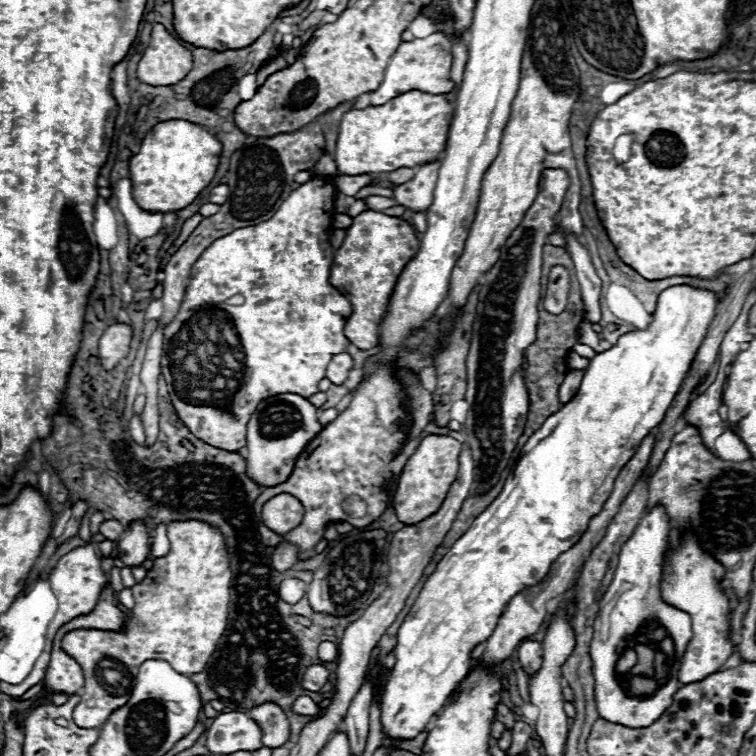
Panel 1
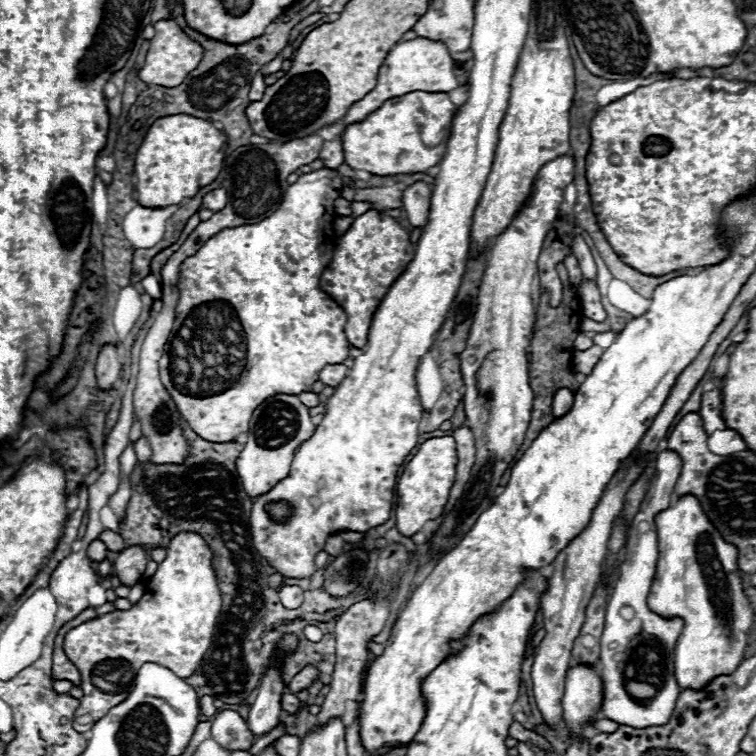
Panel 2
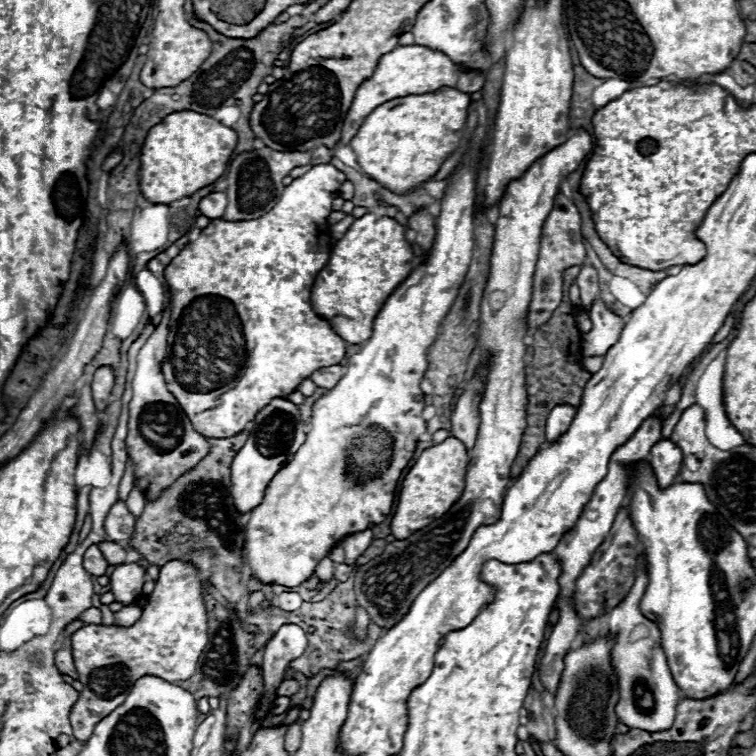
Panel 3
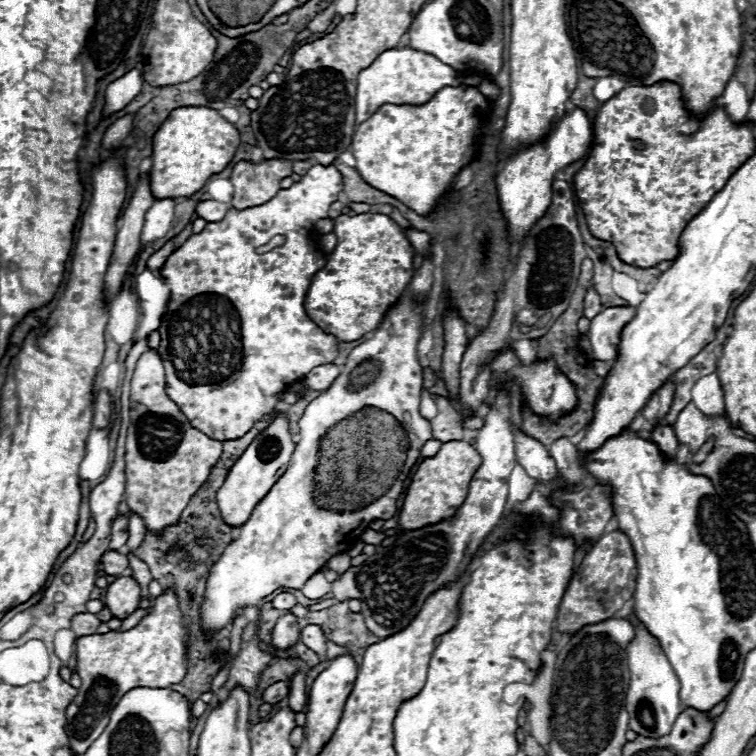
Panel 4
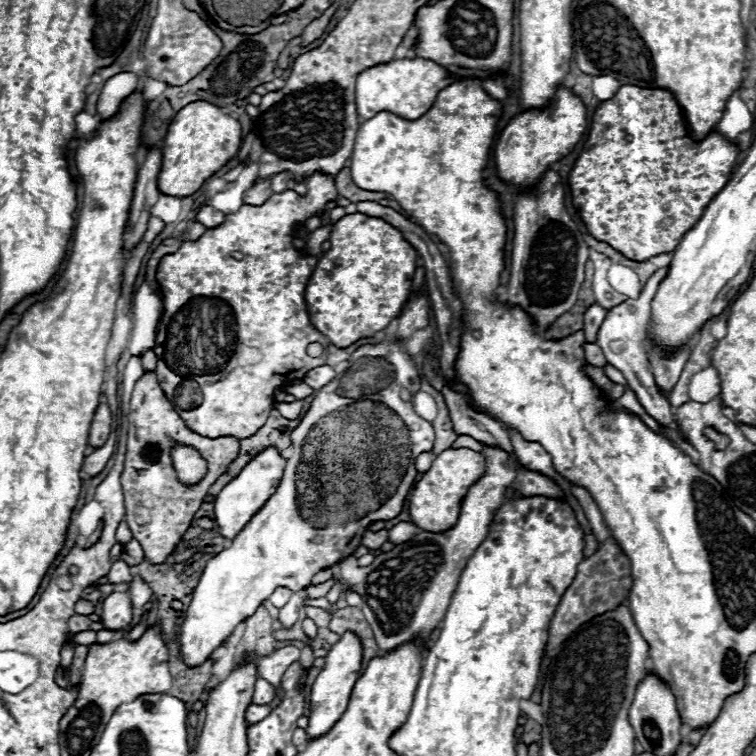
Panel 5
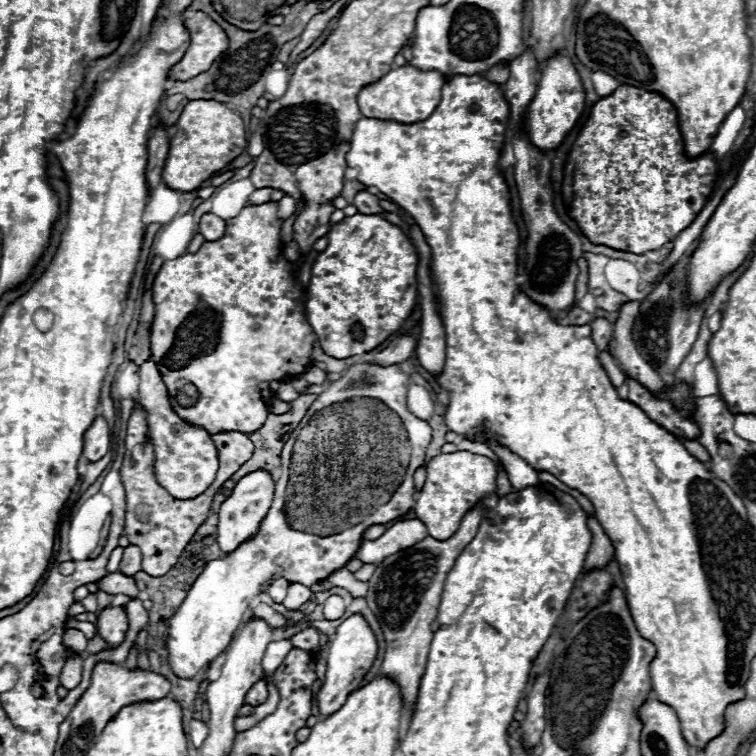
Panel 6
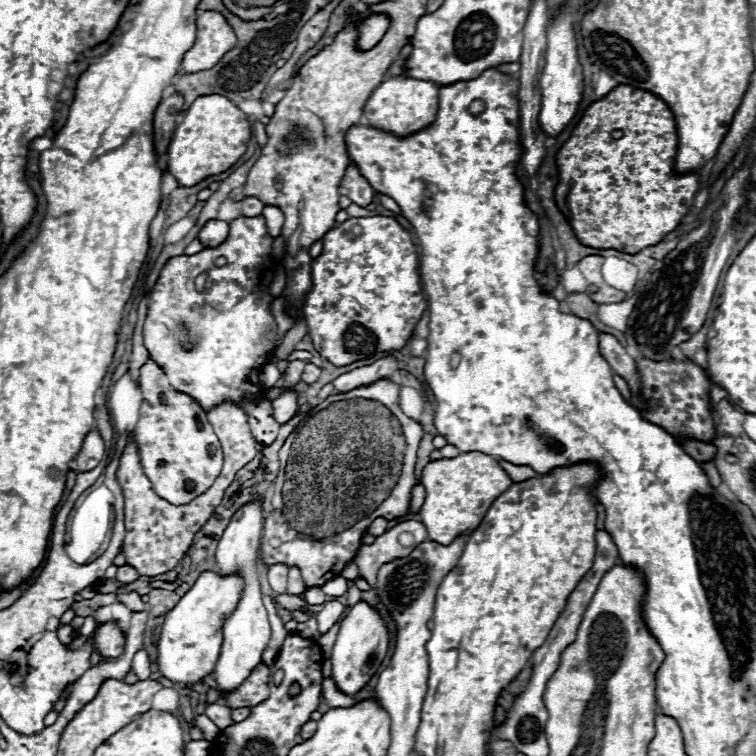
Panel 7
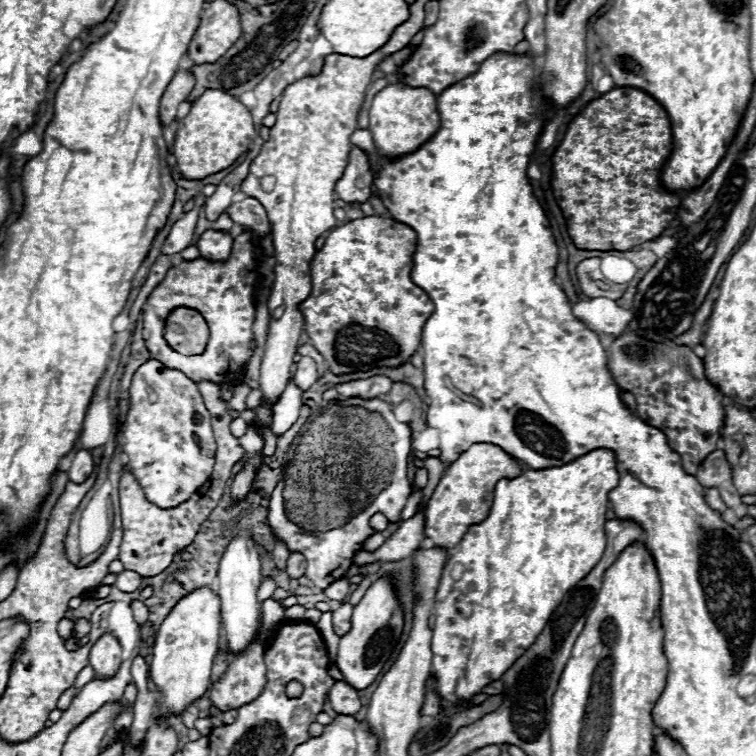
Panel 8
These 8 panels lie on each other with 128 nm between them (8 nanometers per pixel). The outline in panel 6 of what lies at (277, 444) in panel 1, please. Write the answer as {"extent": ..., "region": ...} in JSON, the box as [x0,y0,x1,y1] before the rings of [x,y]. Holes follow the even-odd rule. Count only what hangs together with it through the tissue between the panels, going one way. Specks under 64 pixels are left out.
{"extent":[216,470,274,554],"region":[[[264,470],[246,474],[236,484],[236,488],[232,490],[230,498],[222,504],[220,514],[218,514],[218,538],[216,538],[216,542],[220,544],[220,550],[224,554],[234,552],[242,542],[256,536],[256,532],[260,530],[260,522],[264,520],[264,516],[272,504],[272,494],[274,494],[274,482],[272,482],[272,476]]]}

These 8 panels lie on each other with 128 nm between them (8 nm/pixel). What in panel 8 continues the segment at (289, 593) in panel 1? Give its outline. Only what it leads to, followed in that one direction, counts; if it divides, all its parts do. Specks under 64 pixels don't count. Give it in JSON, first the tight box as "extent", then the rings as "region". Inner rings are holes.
{"extent":[272,540,288,568],"region":[[[278,540],[276,546],[274,546],[274,550],[272,550],[272,554],[274,554],[276,566],[278,568],[284,568],[286,566],[286,560],[288,560],[288,546],[282,540]]]}

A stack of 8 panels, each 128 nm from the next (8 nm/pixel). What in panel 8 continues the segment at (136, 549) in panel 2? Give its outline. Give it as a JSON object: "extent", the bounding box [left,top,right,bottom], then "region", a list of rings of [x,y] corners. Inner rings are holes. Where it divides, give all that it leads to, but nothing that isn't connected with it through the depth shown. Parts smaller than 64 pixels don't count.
{"extent":[90,634,122,680],"region":[[[104,634],[90,650],[90,666],[94,668],[96,672],[96,678],[100,680],[106,680],[106,678],[112,678],[120,664],[122,664],[122,648],[118,644],[118,640],[112,636],[112,634]]]}

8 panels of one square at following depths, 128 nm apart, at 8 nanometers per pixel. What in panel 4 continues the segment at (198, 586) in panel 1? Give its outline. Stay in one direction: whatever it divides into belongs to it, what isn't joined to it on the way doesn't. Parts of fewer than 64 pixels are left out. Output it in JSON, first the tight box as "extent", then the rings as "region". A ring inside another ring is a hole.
{"extent":[66,592,188,754],"region":[[[172,592],[156,598],[154,608],[138,626],[126,632],[90,634],[76,640],[76,670],[82,680],[76,698],[66,710],[66,734],[72,754],[84,754],[104,732],[112,708],[132,688],[168,688],[186,674],[186,638],[188,632]]]}

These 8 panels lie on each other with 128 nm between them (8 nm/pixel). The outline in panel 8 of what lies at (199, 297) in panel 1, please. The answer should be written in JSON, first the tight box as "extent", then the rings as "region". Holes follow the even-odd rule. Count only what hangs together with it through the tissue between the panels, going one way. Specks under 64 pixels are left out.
{"extent":[142,230,260,382],"region":[[[246,230],[242,236],[234,240],[232,254],[226,262],[218,264],[204,258],[196,258],[190,262],[184,260],[180,266],[174,266],[166,272],[166,278],[154,288],[154,292],[148,296],[142,308],[142,336],[154,360],[160,360],[164,366],[184,372],[194,382],[234,382],[236,374],[244,372],[244,366],[252,356],[248,342],[254,338],[252,322],[256,306],[252,298],[252,286],[258,278],[258,248],[260,246],[256,242],[256,236],[250,230]],[[178,306],[198,310],[210,328],[210,340],[206,344],[206,350],[198,356],[178,354],[164,340],[166,318]]]}

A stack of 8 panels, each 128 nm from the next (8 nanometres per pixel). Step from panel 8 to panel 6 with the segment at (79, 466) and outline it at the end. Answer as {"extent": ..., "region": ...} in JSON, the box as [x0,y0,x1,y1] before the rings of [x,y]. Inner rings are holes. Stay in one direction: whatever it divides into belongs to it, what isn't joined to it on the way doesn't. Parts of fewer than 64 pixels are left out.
{"extent":[82,416,110,462],"region":[[[98,416],[84,434],[82,456],[88,462],[96,462],[108,452],[108,446],[110,446],[110,430],[108,430],[106,420],[102,416]]]}

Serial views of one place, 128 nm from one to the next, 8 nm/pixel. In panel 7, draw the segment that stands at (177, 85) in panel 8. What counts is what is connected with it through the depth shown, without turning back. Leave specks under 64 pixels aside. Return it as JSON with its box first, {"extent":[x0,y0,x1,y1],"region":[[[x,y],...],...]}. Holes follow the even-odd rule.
{"extent":[154,92,184,154],"region":[[[172,92],[170,96],[164,96],[162,102],[156,108],[154,114],[154,148],[160,154],[168,150],[168,144],[172,140],[172,134],[176,130],[176,116],[184,108],[184,96],[180,92]]]}

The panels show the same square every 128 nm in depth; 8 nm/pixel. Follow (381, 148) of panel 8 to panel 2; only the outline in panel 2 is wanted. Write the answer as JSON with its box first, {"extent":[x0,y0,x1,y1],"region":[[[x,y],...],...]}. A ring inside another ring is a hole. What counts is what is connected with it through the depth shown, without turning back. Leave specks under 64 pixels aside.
{"extent":[320,38,460,168],"region":[[[416,38],[410,42],[398,42],[386,56],[384,64],[380,66],[378,72],[378,82],[376,88],[372,88],[372,92],[368,92],[364,98],[360,98],[356,104],[352,104],[344,116],[344,128],[348,124],[360,122],[364,120],[364,116],[368,116],[370,112],[374,112],[376,108],[380,108],[380,104],[384,104],[390,98],[408,94],[408,92],[450,92],[454,88],[460,86],[458,76],[454,74],[454,60],[448,54],[448,48],[442,42],[434,42],[434,40],[426,40],[426,38]],[[338,134],[334,140],[326,140],[320,150],[320,160],[324,162],[324,168],[338,168],[344,162],[344,148],[342,148],[342,134]]]}

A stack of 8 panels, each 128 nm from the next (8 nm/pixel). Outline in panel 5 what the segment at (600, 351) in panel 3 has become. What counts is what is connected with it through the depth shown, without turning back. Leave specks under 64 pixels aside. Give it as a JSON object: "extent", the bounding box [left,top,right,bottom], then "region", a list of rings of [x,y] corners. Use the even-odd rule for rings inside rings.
{"extent":[596,264,676,426],"region":[[[670,264],[664,266],[664,268],[658,268],[650,280],[646,282],[642,294],[638,300],[626,300],[624,304],[618,304],[616,308],[610,308],[600,330],[598,330],[598,340],[596,344],[602,348],[604,352],[604,358],[608,360],[608,364],[612,364],[614,368],[618,368],[626,382],[630,384],[630,388],[634,390],[634,394],[638,396],[638,402],[644,406],[644,410],[654,418],[658,420],[660,424],[664,426],[676,426],[674,422],[674,412],[672,412],[672,406],[668,402],[668,396],[662,394],[662,390],[656,386],[656,380],[650,372],[650,364],[648,364],[648,358],[646,358],[646,350],[644,350],[644,338],[646,338],[646,328],[648,328],[648,322],[650,322],[650,304],[652,304],[652,298],[656,296],[656,290],[660,286],[660,282],[664,280],[664,276],[668,274],[670,270]]]}

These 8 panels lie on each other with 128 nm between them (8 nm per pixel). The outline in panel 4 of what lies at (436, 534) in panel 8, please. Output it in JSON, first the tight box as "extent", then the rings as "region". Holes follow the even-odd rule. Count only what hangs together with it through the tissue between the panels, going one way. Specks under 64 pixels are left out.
{"extent":[400,442,480,530],"region":[[[446,442],[438,450],[436,456],[424,458],[418,466],[418,470],[412,474],[412,480],[406,488],[406,498],[404,506],[400,510],[400,528],[402,530],[418,530],[428,524],[436,524],[440,520],[452,518],[460,504],[466,498],[468,484],[480,466],[480,456],[474,446],[468,442]]]}

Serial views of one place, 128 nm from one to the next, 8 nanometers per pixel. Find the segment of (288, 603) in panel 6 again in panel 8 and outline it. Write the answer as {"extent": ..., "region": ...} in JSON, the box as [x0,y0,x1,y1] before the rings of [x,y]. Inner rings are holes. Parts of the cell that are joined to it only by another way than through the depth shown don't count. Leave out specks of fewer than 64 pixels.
{"extent":[286,552,306,578],"region":[[[290,552],[288,562],[286,562],[286,570],[292,578],[300,578],[306,572],[306,560],[300,552]]]}

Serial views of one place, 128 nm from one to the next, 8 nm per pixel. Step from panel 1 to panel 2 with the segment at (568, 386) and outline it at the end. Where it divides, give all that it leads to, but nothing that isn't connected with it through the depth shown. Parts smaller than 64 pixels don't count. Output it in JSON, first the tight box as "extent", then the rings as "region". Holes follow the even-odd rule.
{"extent":[552,388,574,418],"region":[[[562,388],[560,392],[556,392],[554,402],[552,402],[552,414],[554,414],[554,418],[564,416],[572,408],[572,402],[574,402],[574,394],[568,388]]]}

